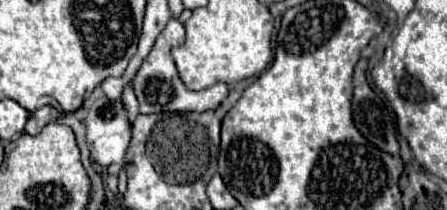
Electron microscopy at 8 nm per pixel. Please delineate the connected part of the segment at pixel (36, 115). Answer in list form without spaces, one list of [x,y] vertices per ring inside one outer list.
[[[43,106],[43,108],[35,110],[33,114],[29,114],[29,120],[27,120],[27,124],[25,124],[25,134],[29,134],[29,136],[39,134],[39,132],[43,130],[43,126],[45,126],[47,122],[59,118],[59,114],[61,114],[61,112],[55,110],[53,106]]]

